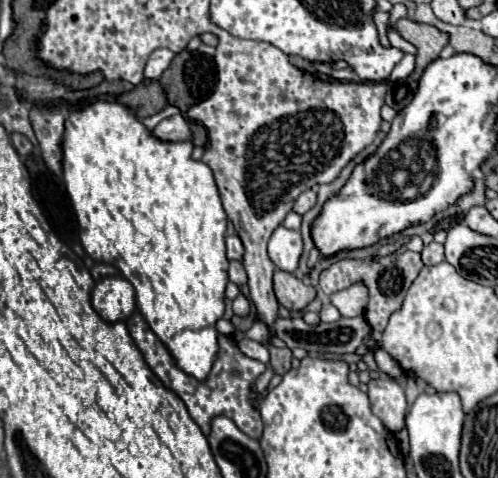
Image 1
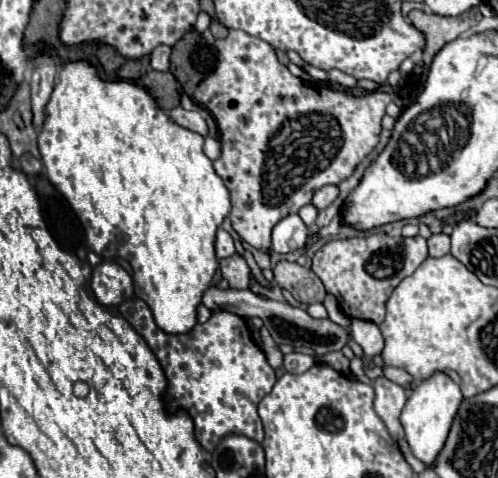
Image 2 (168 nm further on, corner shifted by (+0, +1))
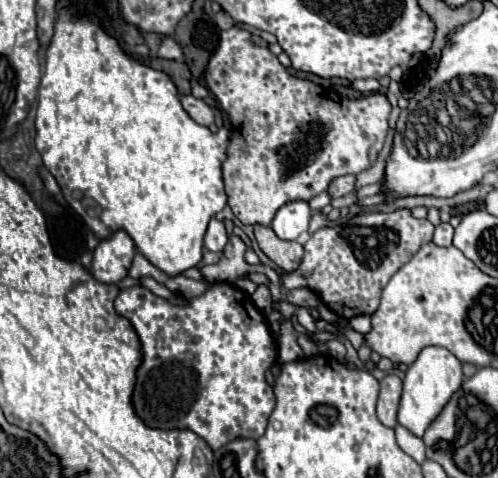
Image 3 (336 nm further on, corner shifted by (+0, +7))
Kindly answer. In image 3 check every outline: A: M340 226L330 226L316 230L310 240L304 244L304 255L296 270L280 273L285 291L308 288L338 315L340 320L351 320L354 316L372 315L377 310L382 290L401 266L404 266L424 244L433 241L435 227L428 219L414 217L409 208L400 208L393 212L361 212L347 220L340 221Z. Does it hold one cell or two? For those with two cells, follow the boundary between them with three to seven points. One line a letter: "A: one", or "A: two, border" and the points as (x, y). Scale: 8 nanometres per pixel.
A: one

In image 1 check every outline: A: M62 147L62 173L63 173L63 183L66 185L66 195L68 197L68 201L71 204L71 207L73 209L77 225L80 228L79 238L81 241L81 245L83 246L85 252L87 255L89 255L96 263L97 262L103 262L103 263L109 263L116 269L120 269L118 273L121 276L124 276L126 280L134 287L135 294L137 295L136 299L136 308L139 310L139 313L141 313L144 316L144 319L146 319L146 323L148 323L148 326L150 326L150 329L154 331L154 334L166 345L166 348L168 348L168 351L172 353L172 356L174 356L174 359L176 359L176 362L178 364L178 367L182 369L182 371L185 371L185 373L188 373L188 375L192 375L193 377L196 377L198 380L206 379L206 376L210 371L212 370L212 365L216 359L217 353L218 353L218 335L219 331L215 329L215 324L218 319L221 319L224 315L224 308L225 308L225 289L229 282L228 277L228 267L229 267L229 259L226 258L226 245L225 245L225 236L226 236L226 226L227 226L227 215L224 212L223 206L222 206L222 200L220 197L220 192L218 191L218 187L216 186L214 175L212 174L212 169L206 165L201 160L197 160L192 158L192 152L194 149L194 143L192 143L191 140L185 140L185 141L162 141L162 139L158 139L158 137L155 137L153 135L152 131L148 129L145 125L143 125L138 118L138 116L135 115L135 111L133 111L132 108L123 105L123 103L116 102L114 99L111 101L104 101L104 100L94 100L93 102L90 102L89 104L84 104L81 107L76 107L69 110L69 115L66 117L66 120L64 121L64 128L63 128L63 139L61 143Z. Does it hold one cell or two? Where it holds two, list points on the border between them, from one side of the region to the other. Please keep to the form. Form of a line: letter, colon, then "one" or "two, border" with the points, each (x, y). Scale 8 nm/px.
A: one

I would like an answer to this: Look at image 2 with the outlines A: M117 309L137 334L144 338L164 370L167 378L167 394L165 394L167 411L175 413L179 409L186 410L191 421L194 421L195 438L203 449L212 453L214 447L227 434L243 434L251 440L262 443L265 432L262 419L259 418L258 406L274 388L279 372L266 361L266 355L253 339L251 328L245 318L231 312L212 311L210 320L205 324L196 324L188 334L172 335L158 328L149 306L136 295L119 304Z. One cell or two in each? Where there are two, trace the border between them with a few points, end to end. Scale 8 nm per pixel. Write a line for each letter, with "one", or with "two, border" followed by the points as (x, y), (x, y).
A: one

